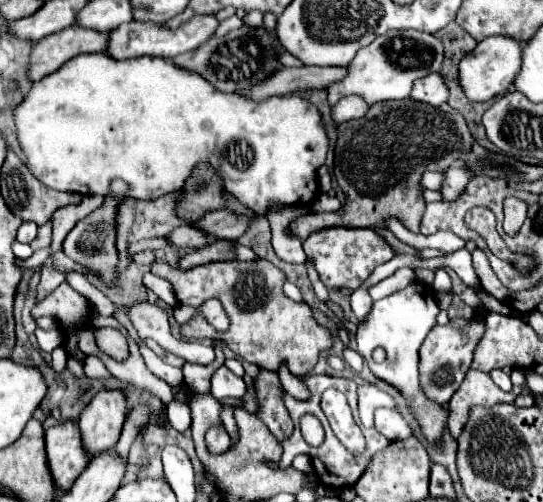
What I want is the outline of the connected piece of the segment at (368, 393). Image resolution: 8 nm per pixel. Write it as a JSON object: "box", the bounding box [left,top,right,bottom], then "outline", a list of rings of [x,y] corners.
{"box":[359,384,389,426],"outline":[[[373,384],[359,386],[359,412],[361,412],[361,418],[365,418],[365,414],[367,414],[367,418],[371,418],[371,426],[374,426],[373,416],[375,408],[377,408],[377,404],[373,404],[373,402],[379,402],[379,406],[389,406],[389,394],[379,390]]]}

